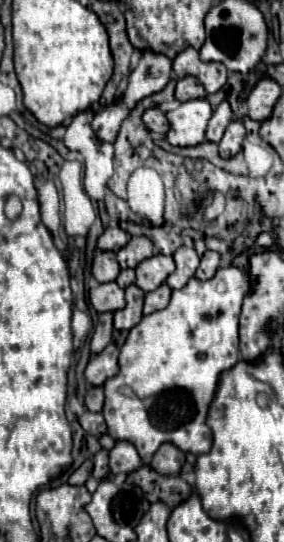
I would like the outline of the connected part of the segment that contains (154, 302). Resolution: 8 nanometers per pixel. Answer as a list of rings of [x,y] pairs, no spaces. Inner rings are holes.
[[[163,283],[163,285],[157,287],[155,291],[147,293],[147,295],[145,295],[145,305],[143,305],[143,315],[149,315],[149,313],[153,313],[153,311],[157,311],[157,309],[167,307],[169,297],[171,297],[171,289],[167,287],[167,283]]]

